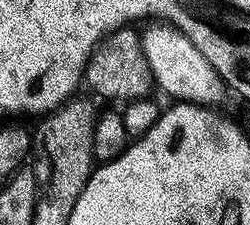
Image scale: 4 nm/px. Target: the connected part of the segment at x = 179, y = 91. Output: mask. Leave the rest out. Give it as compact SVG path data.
M170 24L155 25L159 26L143 30L141 37L144 54L148 58L158 89L163 89L176 103L193 102L197 106L218 107L218 102L223 98L225 83L213 64L209 64L209 60L205 60L205 56L193 48L191 41L180 30Z

